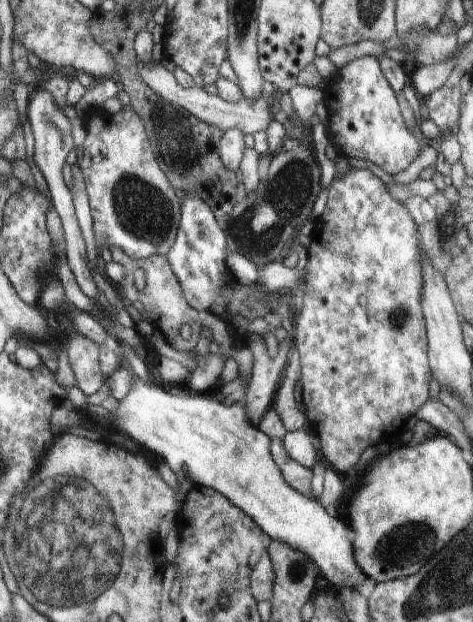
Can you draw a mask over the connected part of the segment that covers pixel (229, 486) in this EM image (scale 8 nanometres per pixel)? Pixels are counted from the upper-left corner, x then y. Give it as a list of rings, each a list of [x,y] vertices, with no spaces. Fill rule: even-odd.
[[[135,375],[131,393],[111,417],[115,429],[161,455],[179,483],[189,477],[193,485],[217,489],[243,509],[265,531],[267,539],[281,539],[305,551],[319,565],[331,587],[355,589],[355,583],[367,579],[355,563],[349,523],[341,517],[331,517],[319,501],[297,493],[285,483],[281,469],[271,457],[271,437],[251,423],[247,405],[229,403],[225,407],[193,393],[175,397]]]

